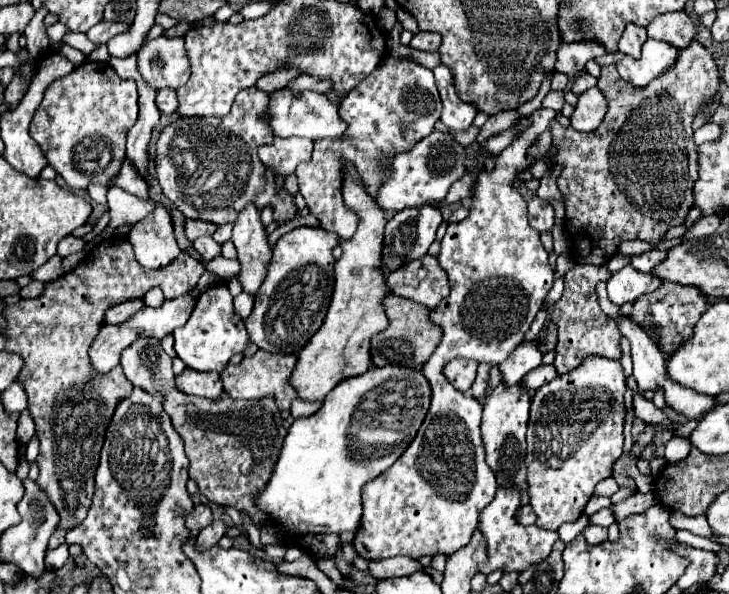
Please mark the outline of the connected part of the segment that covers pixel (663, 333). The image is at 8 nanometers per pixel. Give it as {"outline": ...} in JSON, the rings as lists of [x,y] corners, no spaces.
{"outline":[[[663,281],[659,289],[655,289],[653,293],[645,293],[645,297],[639,297],[635,301],[635,307],[629,313],[629,317],[641,327],[651,327],[651,325],[659,327],[659,337],[661,337],[659,345],[667,353],[673,353],[687,337],[691,337],[695,321],[699,321],[699,317],[707,309],[705,303],[707,303],[707,299],[699,293],[699,289]]]}

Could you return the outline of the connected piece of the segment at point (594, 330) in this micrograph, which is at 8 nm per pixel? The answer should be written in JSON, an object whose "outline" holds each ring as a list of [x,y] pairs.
{"outline":[[[577,263],[565,273],[565,291],[561,299],[555,303],[555,311],[553,311],[553,323],[557,323],[559,327],[559,341],[555,347],[557,355],[553,365],[557,367],[559,373],[567,373],[575,369],[581,363],[581,359],[591,353],[611,357],[611,359],[621,357],[621,349],[619,349],[621,333],[615,321],[609,319],[605,313],[601,313],[601,307],[595,295],[595,285],[599,281],[607,281],[609,275],[611,273],[607,267],[577,265]]]}

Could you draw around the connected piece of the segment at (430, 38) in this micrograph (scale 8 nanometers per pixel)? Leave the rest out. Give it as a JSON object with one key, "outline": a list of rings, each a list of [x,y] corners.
{"outline":[[[419,31],[413,41],[411,41],[411,47],[413,49],[421,49],[421,51],[437,51],[441,45],[441,35],[439,33],[425,33],[425,31]]]}

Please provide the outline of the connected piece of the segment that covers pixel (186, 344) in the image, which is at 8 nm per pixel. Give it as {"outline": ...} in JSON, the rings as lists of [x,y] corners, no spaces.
{"outline":[[[217,283],[197,297],[197,305],[189,321],[173,331],[175,351],[189,369],[195,371],[217,371],[221,373],[235,353],[243,353],[249,343],[243,319],[233,309],[233,295],[225,283]]]}

